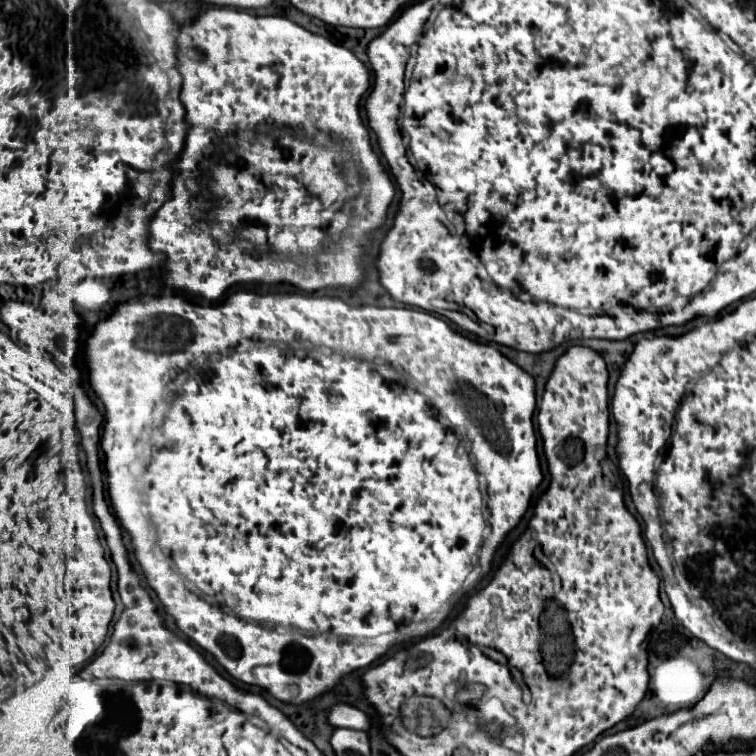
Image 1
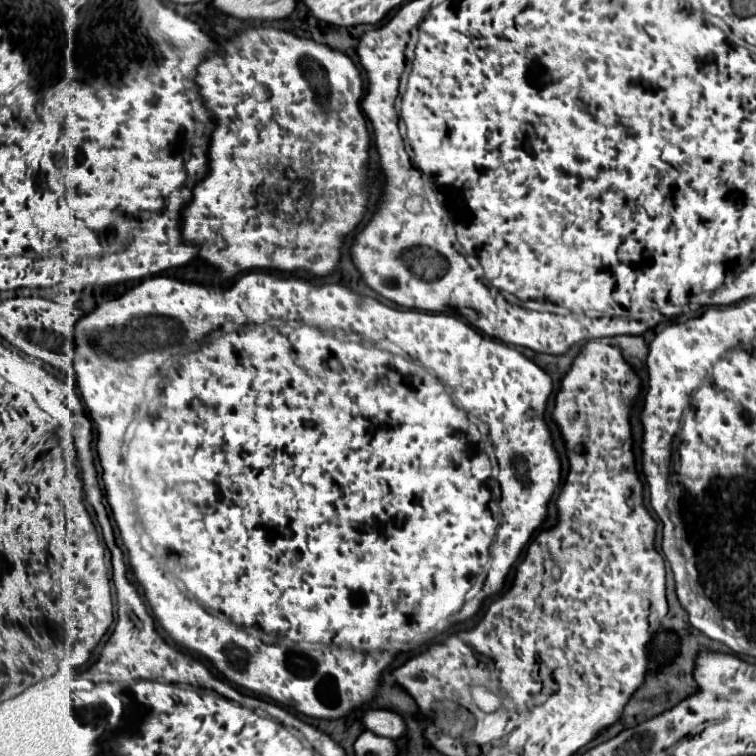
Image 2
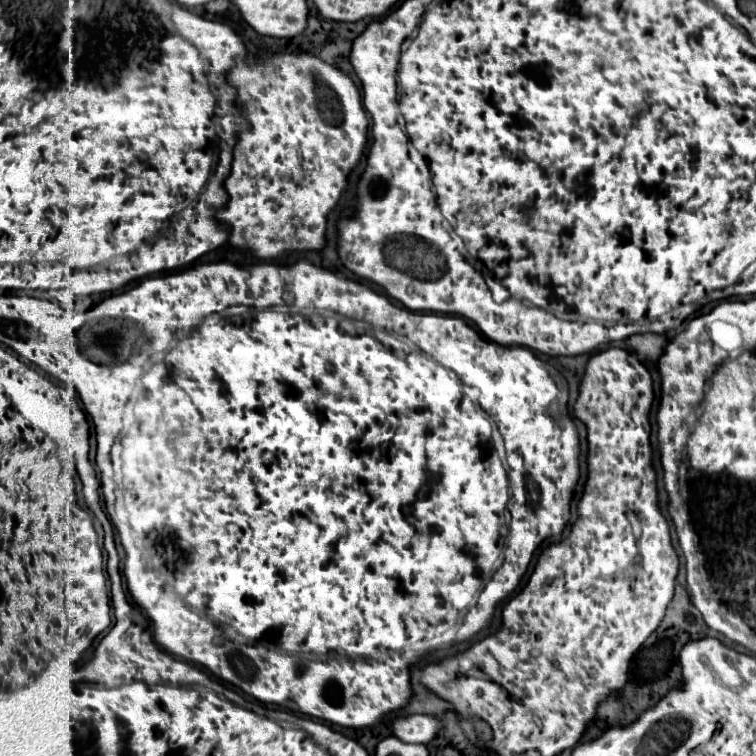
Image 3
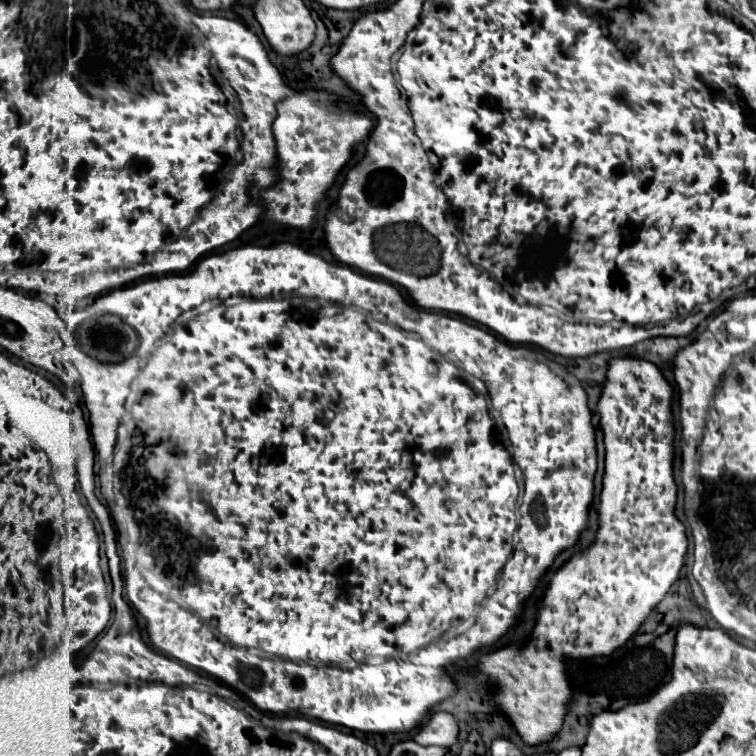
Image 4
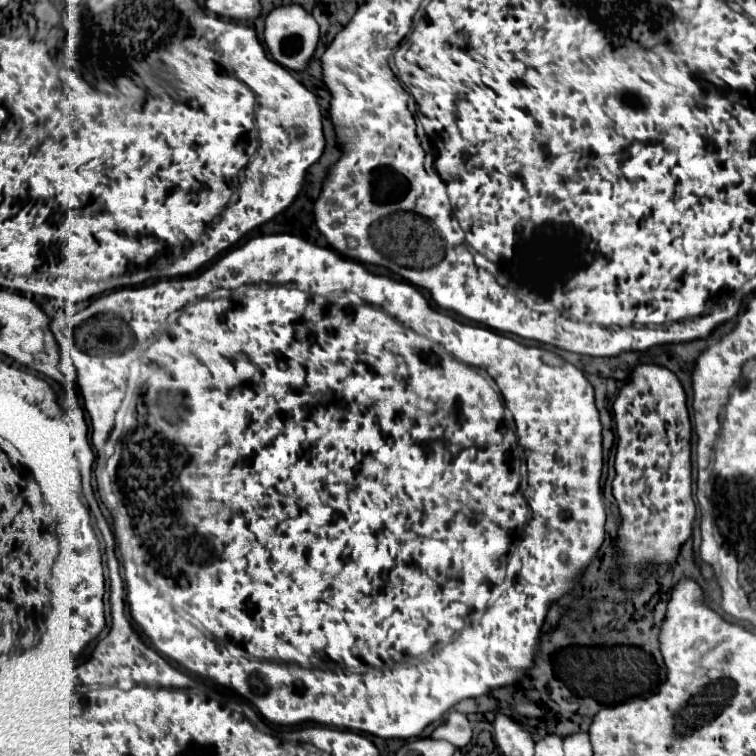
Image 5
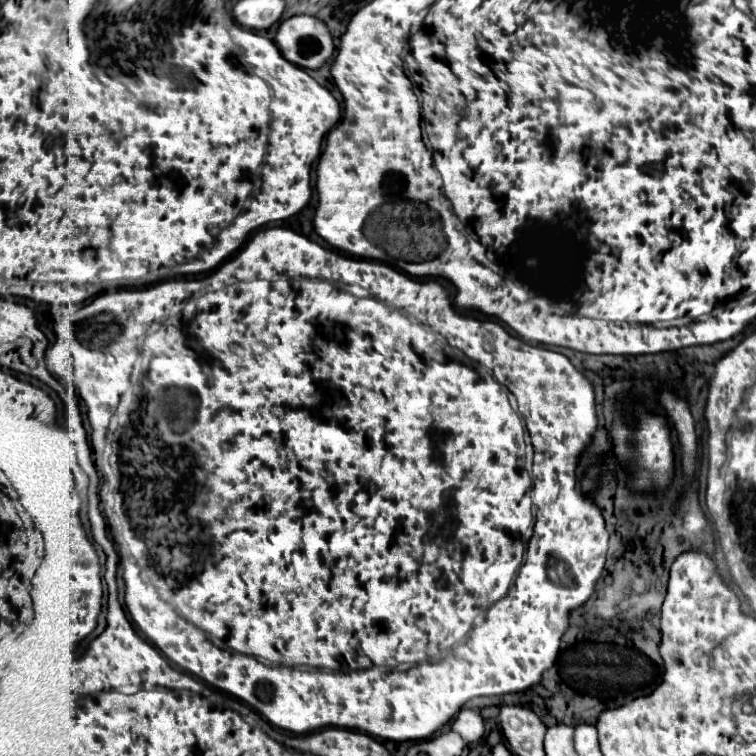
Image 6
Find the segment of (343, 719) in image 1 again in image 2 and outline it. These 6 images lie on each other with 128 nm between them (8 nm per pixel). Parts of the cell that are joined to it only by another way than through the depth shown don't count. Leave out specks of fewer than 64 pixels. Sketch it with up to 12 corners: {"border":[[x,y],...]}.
{"border":[[364,710],[360,722],[384,738],[400,738],[402,716],[390,710]]}

